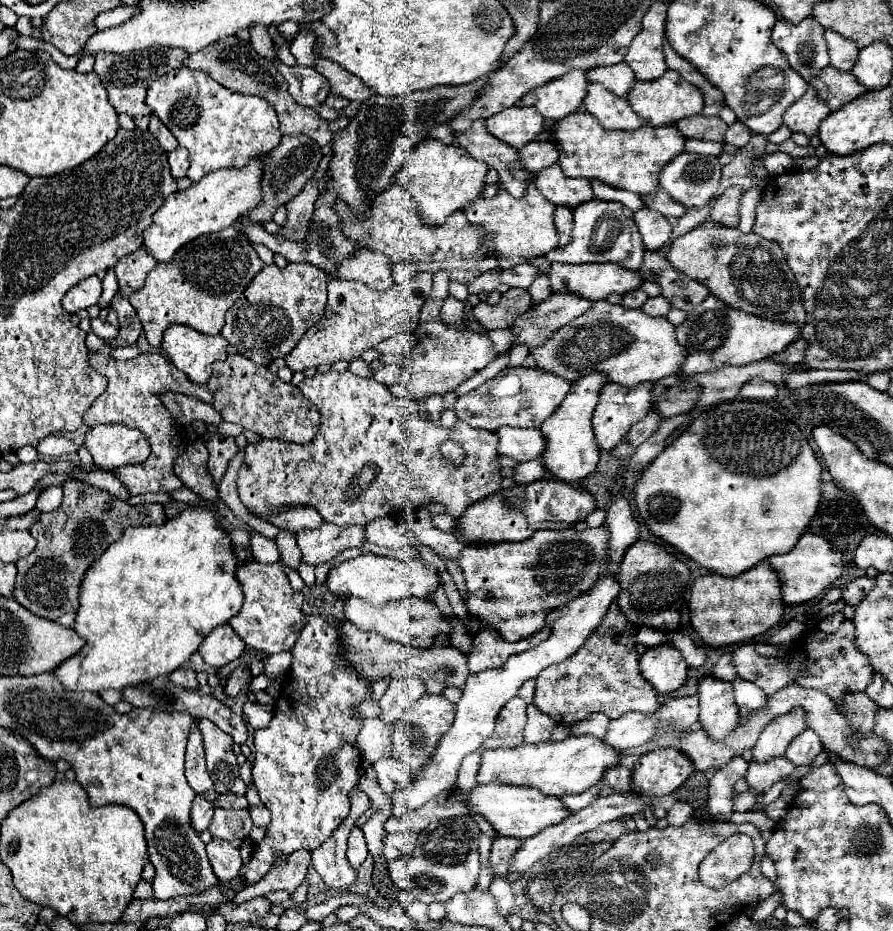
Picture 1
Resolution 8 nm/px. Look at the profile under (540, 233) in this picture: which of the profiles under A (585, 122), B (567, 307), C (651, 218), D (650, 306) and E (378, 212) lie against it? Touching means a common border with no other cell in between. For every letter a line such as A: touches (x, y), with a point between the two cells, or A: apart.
A: apart
B: apart
C: apart
D: apart
E: touches (478, 227)

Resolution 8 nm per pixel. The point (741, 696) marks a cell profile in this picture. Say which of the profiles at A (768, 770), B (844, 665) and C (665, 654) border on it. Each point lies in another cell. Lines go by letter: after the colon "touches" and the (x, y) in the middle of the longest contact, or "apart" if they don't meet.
A: apart
B: touches (753, 683)
C: apart

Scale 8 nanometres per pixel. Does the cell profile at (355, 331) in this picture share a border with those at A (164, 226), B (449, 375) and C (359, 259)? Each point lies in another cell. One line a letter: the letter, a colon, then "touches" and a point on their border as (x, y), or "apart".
A: apart
B: touches (425, 300)
C: touches (364, 284)

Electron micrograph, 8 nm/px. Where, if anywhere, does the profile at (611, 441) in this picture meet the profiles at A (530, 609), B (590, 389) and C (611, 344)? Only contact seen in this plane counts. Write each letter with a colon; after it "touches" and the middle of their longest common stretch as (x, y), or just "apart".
A: apart
B: touches (592, 416)
C: touches (624, 385)

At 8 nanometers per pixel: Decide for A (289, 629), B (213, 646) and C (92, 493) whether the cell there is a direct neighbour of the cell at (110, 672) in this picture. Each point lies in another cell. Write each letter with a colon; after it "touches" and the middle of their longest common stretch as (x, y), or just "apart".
A: touches (242, 591)
B: touches (209, 633)
C: touches (105, 550)

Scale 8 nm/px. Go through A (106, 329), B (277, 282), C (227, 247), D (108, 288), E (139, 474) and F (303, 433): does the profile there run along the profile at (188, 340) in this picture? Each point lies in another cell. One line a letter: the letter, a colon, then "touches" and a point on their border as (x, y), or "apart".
A: apart
B: touches (224, 338)
C: touches (187, 326)
D: apart
E: touches (183, 371)
F: touches (212, 368)

